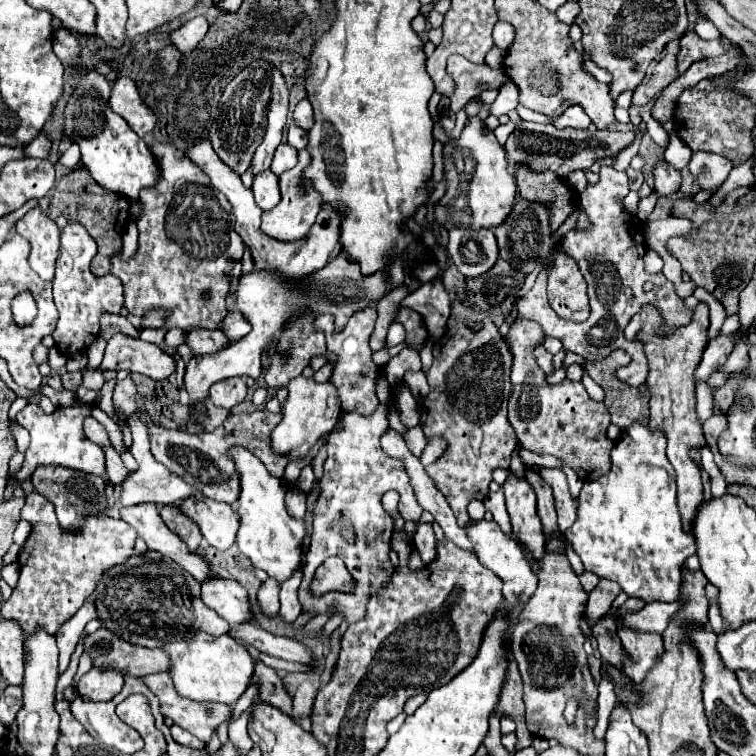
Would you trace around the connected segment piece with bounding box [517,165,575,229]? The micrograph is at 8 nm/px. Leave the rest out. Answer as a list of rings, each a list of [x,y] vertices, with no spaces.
[[[517,165],[517,185],[523,199],[551,207],[553,229],[557,229],[573,209],[573,191],[561,185],[553,173],[531,173],[527,167]]]

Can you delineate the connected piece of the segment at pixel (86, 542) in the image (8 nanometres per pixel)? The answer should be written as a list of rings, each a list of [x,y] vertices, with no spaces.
[[[35,491],[25,497],[21,519],[31,523],[31,535],[19,553],[19,583],[11,597],[1,605],[1,615],[17,619],[25,635],[37,627],[45,627],[45,631],[55,635],[59,625],[93,595],[97,579],[109,567],[125,563],[125,559],[133,555],[137,533],[128,523],[109,517],[107,513],[89,515],[79,529],[65,531],[57,523],[55,507]]]

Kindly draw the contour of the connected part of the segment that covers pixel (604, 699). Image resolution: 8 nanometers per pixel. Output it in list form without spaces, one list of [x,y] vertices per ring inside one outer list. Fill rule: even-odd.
[[[601,679],[601,683],[599,683],[599,697],[597,697],[599,713],[597,713],[597,725],[593,727],[595,739],[603,739],[605,729],[607,729],[609,711],[613,709],[613,703],[617,703],[617,695],[613,691],[613,683],[607,681],[607,679]]]

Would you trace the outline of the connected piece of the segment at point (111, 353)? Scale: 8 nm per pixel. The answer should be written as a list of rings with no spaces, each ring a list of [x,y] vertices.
[[[119,331],[107,341],[101,369],[125,369],[149,375],[153,379],[167,379],[175,371],[175,359],[155,343],[145,343]]]

